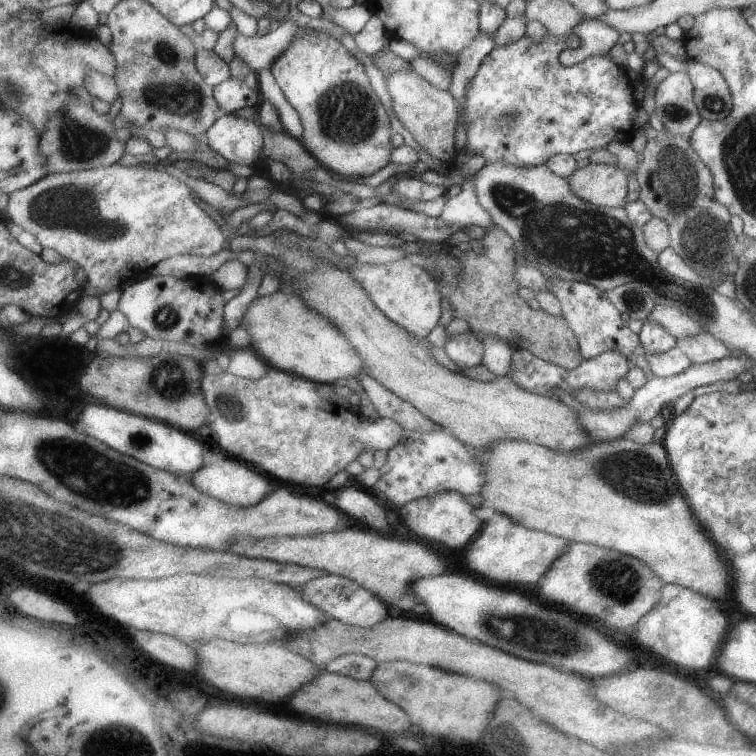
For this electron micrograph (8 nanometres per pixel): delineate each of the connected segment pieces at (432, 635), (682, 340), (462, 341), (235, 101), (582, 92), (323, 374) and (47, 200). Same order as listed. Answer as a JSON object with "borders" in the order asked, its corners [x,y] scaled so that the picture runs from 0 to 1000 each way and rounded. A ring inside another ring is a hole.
{"borders":[[[[519,810],[508,821],[485,831],[435,819],[418,828],[418,832],[403,832],[401,837],[390,837],[370,849],[422,881],[433,881],[452,865],[472,862],[495,870],[501,878],[515,874],[544,874],[567,881],[581,878],[581,884],[586,886],[597,886],[606,893],[618,893],[649,903],[653,909],[659,907],[667,919],[677,921],[698,937],[705,947],[724,952],[724,956],[743,970],[763,974],[795,992],[806,992],[808,987],[827,984],[832,979],[845,981],[851,976],[866,976],[874,971],[872,963],[848,952],[827,950],[819,942],[811,942],[808,937],[784,926],[779,918],[771,918],[780,902],[769,893],[751,890],[729,880],[706,877],[636,848],[615,844],[570,817],[553,819]]],[[[938,440],[898,446],[894,459],[917,480],[937,480],[962,472],[967,466],[955,452]]],[[[612,439],[591,451],[589,463],[604,480],[607,492],[638,481],[640,470],[638,452],[623,439]]],[[[308,102],[283,115],[283,123],[287,135],[291,135],[294,148],[300,151],[327,140],[340,144],[348,132],[343,120],[335,122],[323,107]]],[[[724,42],[724,49],[717,52],[714,58],[706,58],[693,46],[688,49],[679,58],[665,61],[663,63],[651,65],[644,74],[638,79],[638,83],[631,91],[630,99],[626,101],[616,119],[614,132],[614,163],[618,171],[616,185],[616,205],[622,209],[626,204],[636,205],[642,210],[642,216],[649,213],[668,213],[680,218],[689,220],[708,220],[716,217],[731,205],[758,205],[766,198],[787,198],[802,196],[802,193],[811,187],[831,188],[832,183],[839,177],[840,167],[836,160],[836,153],[841,149],[844,142],[839,127],[839,116],[835,111],[835,106],[829,102],[828,94],[824,89],[811,83],[803,73],[782,73],[772,77],[763,83],[747,83],[743,79],[743,70],[747,66],[763,65],[767,60],[766,49],[758,45],[750,53],[737,50],[734,46]]],[[[365,384],[349,393],[340,392],[328,405],[319,426],[328,430],[337,463],[364,488],[374,488],[419,508],[439,509],[451,500],[470,499],[483,491],[481,475],[466,452],[451,442],[438,422],[409,406],[396,390]]],[[[152,216],[114,226],[67,229],[13,258],[7,276],[13,291],[44,310],[56,327],[69,328],[85,344],[108,353],[114,370],[104,388],[120,380],[130,386],[130,393],[152,380],[179,373],[218,343],[231,337],[280,340],[291,335],[300,320],[288,287],[261,270],[255,251],[242,238],[205,220],[167,221]]]]}

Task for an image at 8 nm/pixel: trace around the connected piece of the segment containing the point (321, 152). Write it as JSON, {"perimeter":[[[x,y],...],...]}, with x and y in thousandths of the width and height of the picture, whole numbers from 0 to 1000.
{"perimeter":[[[401,38],[389,48],[380,66],[357,90],[380,134],[390,143],[401,167],[399,187],[431,222],[455,233],[495,233],[517,214],[521,171],[509,138],[499,127],[491,103],[480,87],[448,50],[427,41]]]}

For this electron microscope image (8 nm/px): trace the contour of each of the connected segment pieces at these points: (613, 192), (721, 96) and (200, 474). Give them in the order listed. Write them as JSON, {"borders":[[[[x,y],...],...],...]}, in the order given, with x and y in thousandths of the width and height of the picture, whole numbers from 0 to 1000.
{"borders":[[[[778,216],[762,222],[749,237],[753,251],[791,274],[823,272],[829,257],[829,234],[816,220]]],[[[919,81],[909,82],[906,89],[929,161],[955,161],[968,144],[968,128],[955,98]]],[[[278,606],[275,612],[269,615],[269,619],[254,627],[253,635],[262,644],[266,643],[265,647],[271,649],[271,653],[292,660],[312,671],[337,669],[361,651],[361,646],[358,646],[361,638],[356,638],[356,635],[361,634],[317,607]]]]}

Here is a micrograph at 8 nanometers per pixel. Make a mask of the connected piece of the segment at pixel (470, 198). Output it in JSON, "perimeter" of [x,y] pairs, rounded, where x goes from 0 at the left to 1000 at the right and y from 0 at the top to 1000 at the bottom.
{"perimeter":[[[627,231],[615,235],[608,243],[603,261],[589,266],[583,287],[594,299],[615,300],[630,296],[648,303],[653,294],[647,282],[634,269],[627,250]]]}

